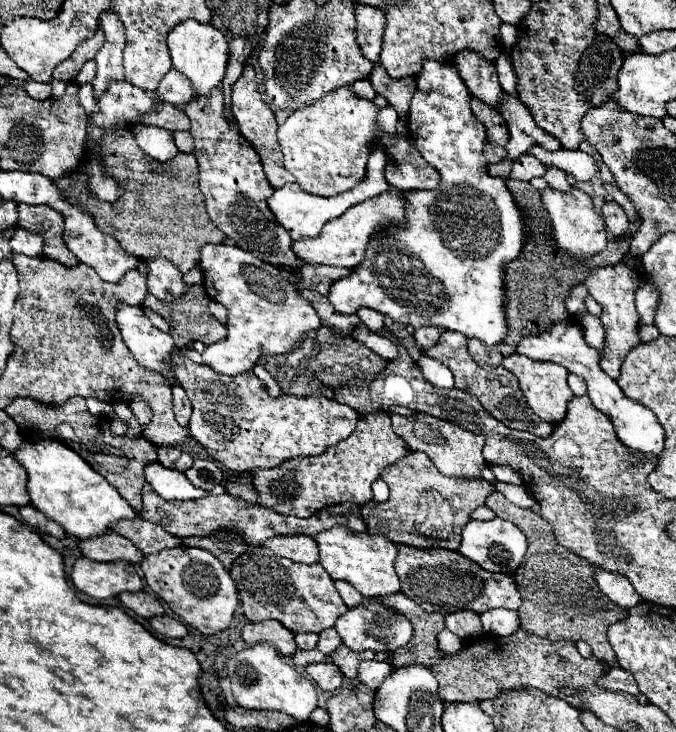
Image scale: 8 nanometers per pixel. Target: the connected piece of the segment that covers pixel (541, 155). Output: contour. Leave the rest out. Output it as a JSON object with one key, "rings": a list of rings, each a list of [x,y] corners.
{"rings":[[[533,146],[529,154],[537,156],[545,166],[553,164],[557,168],[563,168],[567,174],[573,174],[577,182],[589,182],[595,172],[599,172],[597,162],[581,152],[581,150],[557,150],[557,152],[547,152],[541,146]]]}

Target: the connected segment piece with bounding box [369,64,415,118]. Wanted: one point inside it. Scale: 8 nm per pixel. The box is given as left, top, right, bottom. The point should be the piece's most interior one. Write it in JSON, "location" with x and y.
{"location":[398,93]}

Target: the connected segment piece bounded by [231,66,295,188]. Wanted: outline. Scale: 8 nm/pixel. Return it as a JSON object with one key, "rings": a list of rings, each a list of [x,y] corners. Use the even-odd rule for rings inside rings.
{"rings":[[[245,66],[241,78],[233,84],[233,102],[231,102],[231,110],[235,120],[239,122],[239,132],[241,136],[255,148],[255,152],[261,158],[265,176],[269,180],[269,184],[273,188],[281,188],[287,182],[295,182],[295,176],[291,176],[285,168],[283,168],[283,156],[281,156],[281,148],[277,144],[277,122],[275,122],[275,114],[273,110],[261,100],[261,94],[257,90],[257,82],[255,82],[255,70],[251,66]]]}

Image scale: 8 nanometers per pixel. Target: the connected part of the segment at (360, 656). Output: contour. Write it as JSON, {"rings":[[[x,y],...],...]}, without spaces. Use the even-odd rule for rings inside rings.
{"rings":[[[339,646],[331,656],[329,656],[329,660],[343,672],[343,676],[347,676],[347,678],[355,678],[357,676],[357,666],[359,666],[359,662],[363,662],[363,660],[373,660],[375,658],[375,652],[371,652],[371,650],[365,650],[365,652],[353,652],[353,650],[349,650],[347,646]]]}

